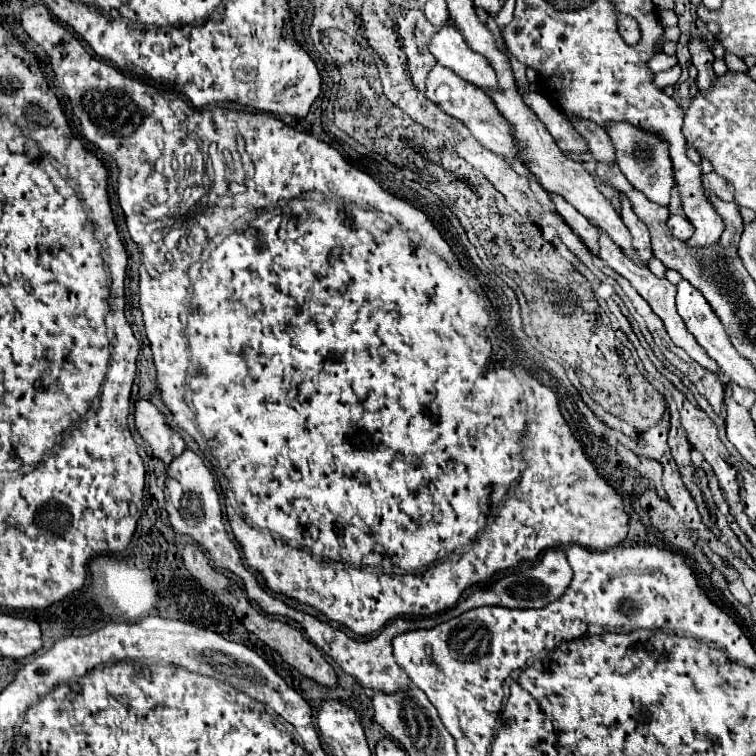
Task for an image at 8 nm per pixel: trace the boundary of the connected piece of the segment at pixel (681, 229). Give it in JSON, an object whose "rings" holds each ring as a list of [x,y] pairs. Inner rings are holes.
{"rings":[[[669,215],[667,225],[669,225],[669,229],[675,233],[675,237],[679,237],[679,239],[683,239],[683,241],[687,241],[687,239],[693,235],[693,231],[695,231],[695,227],[693,227],[693,225],[687,221],[687,217],[683,217],[683,215]]]}

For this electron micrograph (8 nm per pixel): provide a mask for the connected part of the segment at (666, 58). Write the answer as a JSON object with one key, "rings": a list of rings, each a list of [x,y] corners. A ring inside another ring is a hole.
{"rings":[[[657,53],[651,61],[649,61],[649,67],[657,67],[657,71],[665,71],[665,69],[671,69],[673,65],[677,65],[677,55],[665,55],[665,53]]]}

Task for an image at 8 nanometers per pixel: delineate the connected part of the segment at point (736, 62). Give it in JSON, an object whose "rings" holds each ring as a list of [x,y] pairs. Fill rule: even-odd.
{"rings":[[[726,53],[724,56],[724,61],[730,71],[746,72],[748,70],[748,67],[744,63],[743,59],[733,54]]]}

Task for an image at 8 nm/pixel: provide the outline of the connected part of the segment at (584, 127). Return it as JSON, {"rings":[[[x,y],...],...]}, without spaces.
{"rings":[[[571,121],[573,127],[585,137],[591,155],[597,161],[611,161],[615,163],[615,147],[611,145],[611,139],[607,137],[605,129],[599,129],[591,121]]]}

